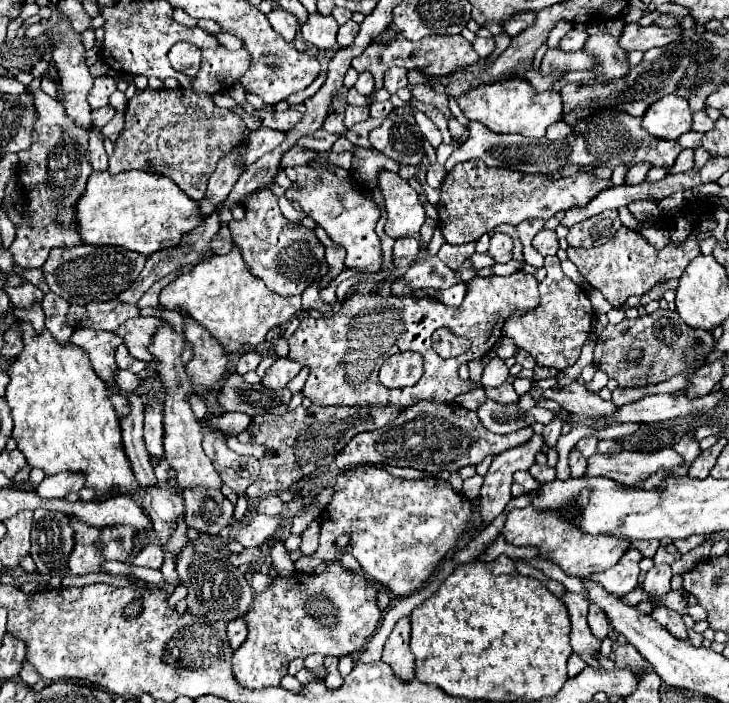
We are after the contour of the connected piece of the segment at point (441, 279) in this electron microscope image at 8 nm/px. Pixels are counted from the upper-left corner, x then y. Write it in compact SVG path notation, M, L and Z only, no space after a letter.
M429 255L425 261L419 261L413 267L409 267L405 277L397 279L397 283L391 287L391 293L413 295L413 289L425 289L425 287L449 289L457 283L467 283L475 275L477 275L477 269L471 265L469 259L463 263L463 267L459 267L457 271L451 271L439 261L437 255Z

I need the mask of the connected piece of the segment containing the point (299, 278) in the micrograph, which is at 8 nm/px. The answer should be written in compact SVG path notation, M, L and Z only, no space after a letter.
M261 189L247 197L243 207L245 217L241 221L229 221L229 231L235 247L251 267L251 273L265 281L267 289L283 297L301 295L309 285L327 275L325 251L319 239L313 237L311 229L285 219L277 205L277 197L271 195L269 189Z

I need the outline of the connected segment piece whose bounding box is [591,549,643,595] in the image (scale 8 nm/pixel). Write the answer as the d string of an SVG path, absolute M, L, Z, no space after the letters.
M629 549L623 557L623 561L619 561L619 565L613 565L611 569L603 571L603 573L593 573L591 579L599 581L609 593L619 593L619 595L627 595L633 589L637 589L637 577L639 577L639 561L643 559L641 551L637 549Z

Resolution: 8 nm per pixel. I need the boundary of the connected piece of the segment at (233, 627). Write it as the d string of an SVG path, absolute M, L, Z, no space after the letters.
M237 617L235 621L231 621L229 627L227 627L227 635L229 635L231 647L239 647L247 639L247 623L245 623L245 619Z

